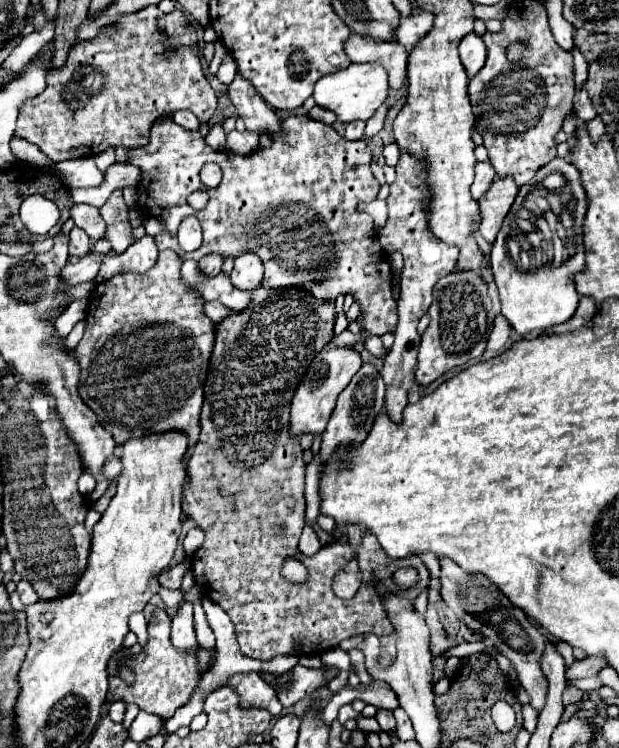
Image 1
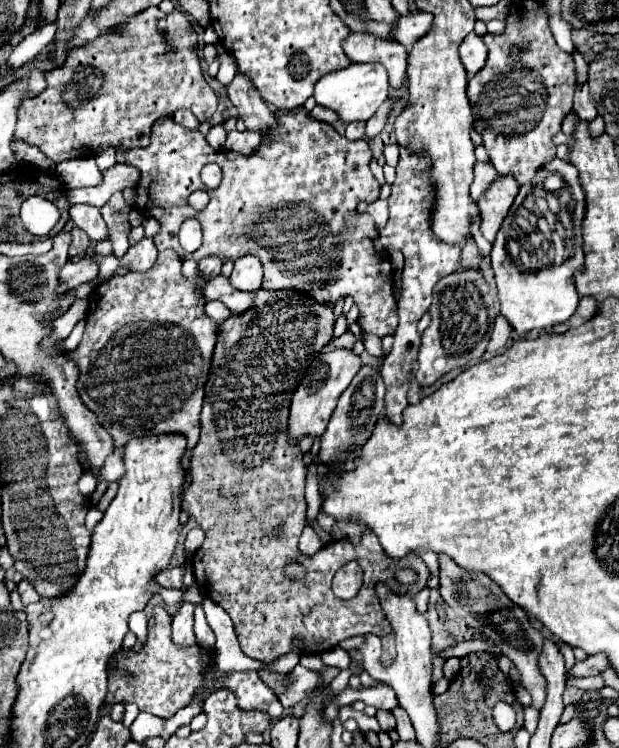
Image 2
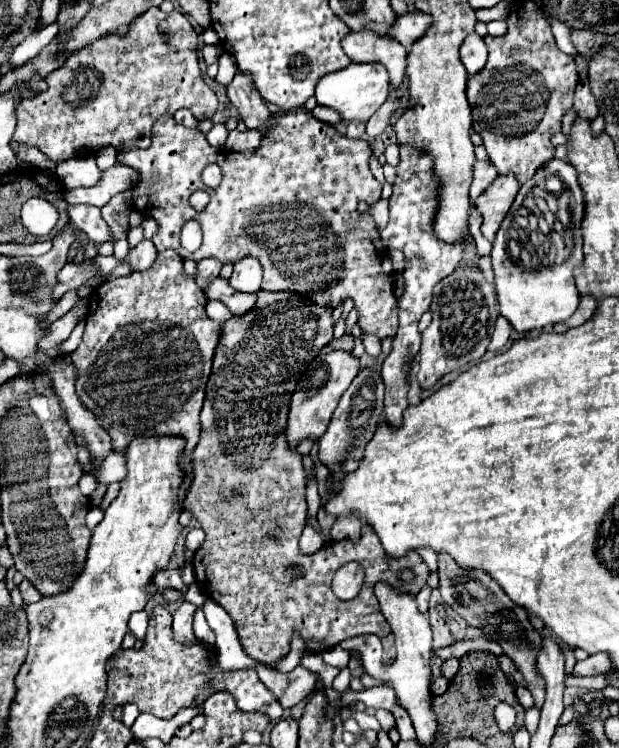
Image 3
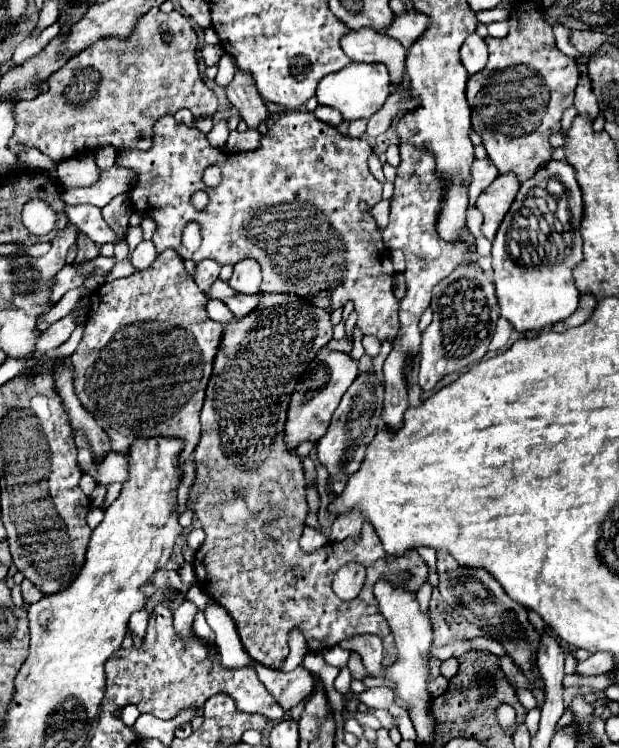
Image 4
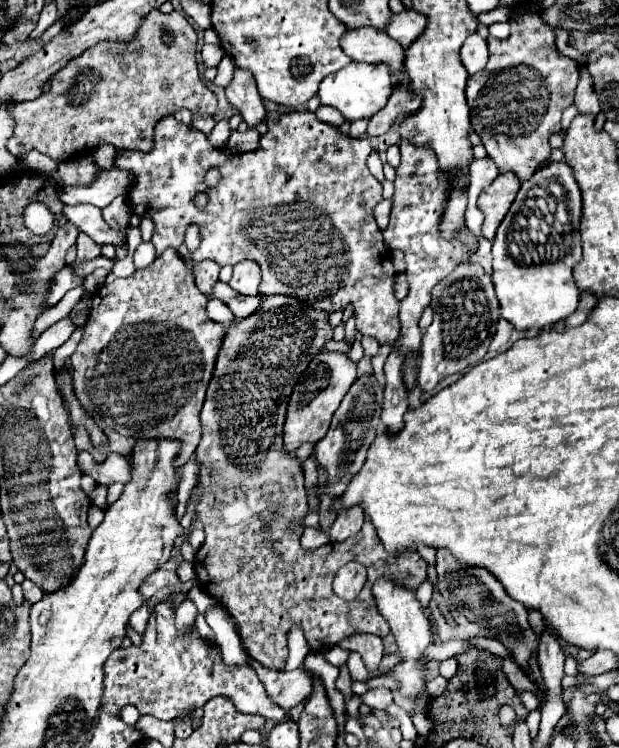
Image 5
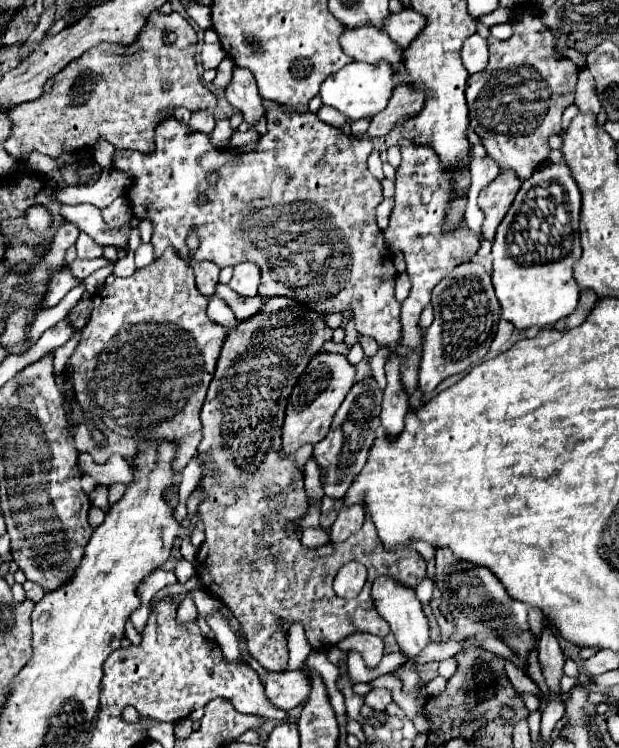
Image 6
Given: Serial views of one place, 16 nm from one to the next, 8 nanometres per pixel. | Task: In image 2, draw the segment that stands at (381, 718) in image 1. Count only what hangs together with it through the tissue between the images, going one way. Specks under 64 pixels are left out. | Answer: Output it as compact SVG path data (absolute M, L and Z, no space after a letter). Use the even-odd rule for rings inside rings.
M380 710L380 712L376 714L376 720L380 722L380 728L382 728L384 732L390 732L390 730L396 728L396 720L394 720L394 716L392 716L390 710Z

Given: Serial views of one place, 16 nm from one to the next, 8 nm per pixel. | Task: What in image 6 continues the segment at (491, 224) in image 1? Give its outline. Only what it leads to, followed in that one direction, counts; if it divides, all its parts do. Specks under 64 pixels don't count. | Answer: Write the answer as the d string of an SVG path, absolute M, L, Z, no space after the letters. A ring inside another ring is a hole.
M502 172L498 174L498 178L486 186L480 196L478 196L478 206L484 212L484 224L482 224L482 236L486 240L494 240L496 228L502 222L502 218L506 216L510 204L516 198L516 192L520 190L520 180L514 172Z

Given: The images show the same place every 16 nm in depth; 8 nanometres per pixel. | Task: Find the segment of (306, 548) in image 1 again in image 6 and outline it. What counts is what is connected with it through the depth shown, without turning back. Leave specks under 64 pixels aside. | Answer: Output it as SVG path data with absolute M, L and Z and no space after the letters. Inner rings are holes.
M308 528L303 530L300 542L302 542L302 546L306 546L306 548L318 548L318 546L328 544L330 538L328 538L328 534L326 534L322 528Z

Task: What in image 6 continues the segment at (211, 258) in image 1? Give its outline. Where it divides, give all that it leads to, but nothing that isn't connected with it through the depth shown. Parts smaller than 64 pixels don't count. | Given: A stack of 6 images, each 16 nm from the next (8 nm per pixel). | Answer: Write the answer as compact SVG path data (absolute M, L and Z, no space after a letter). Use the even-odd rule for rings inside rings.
M192 260L192 270L196 274L196 286L198 290L204 294L204 296L212 296L214 292L214 286L218 282L218 274L220 274L220 268L216 268L216 264L204 260L204 262L194 262Z

